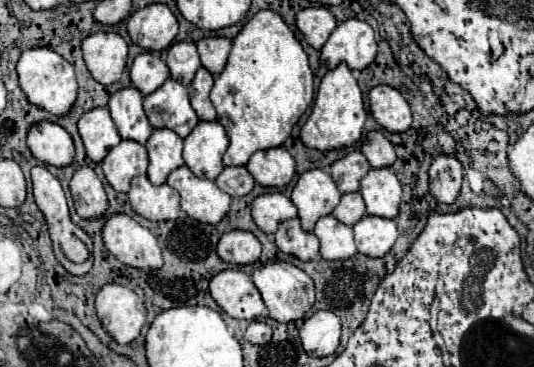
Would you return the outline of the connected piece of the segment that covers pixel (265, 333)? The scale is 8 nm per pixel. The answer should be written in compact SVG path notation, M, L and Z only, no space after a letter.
M251 321L245 331L245 341L253 345L267 345L271 341L271 327L263 321Z

